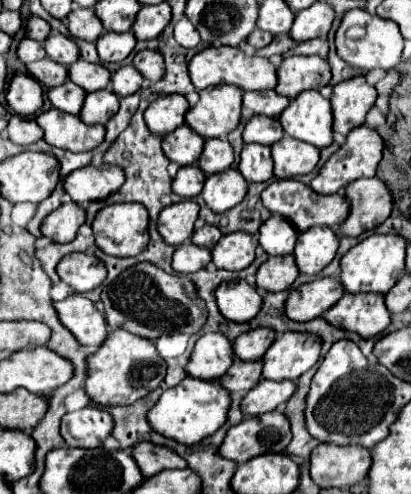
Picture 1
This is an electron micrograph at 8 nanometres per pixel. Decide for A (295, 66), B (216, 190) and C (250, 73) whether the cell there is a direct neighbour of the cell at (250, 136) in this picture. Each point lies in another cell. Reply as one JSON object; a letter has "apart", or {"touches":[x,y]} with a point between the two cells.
{"A":"apart","B":"apart","C":"apart"}

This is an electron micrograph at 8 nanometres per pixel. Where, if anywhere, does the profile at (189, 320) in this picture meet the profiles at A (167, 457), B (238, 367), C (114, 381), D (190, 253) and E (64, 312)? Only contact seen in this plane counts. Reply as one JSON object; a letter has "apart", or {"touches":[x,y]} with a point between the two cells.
{"A":"apart","B":"apart","C":{"touches":[133,333]},"D":{"touches":[179,273]},"E":{"touches":[104,318]}}

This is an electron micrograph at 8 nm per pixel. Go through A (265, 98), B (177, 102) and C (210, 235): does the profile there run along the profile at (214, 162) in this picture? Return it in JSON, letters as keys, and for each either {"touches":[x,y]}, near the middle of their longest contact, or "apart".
{"A":"apart","B":"apart","C":"apart"}

